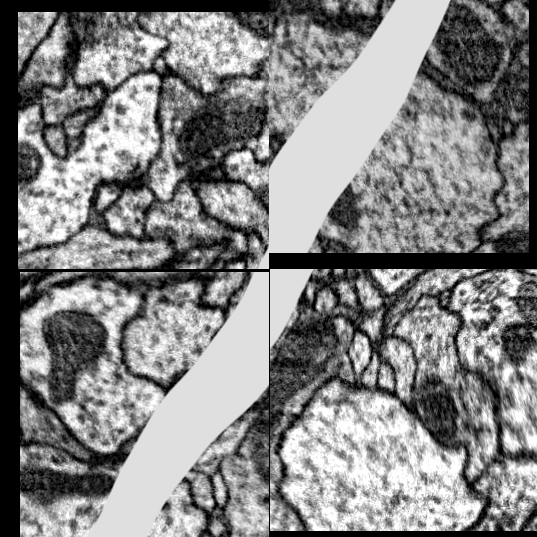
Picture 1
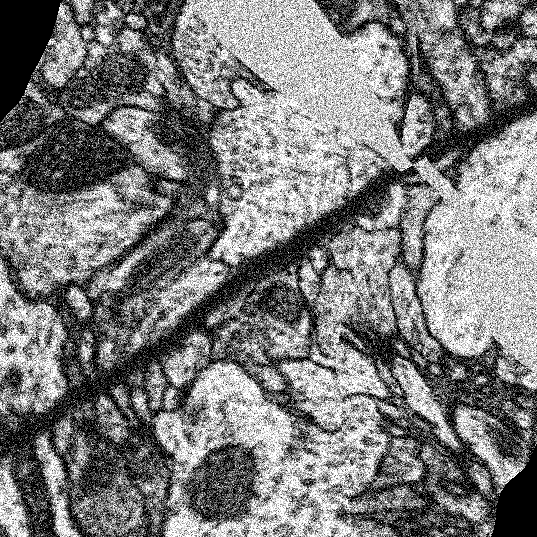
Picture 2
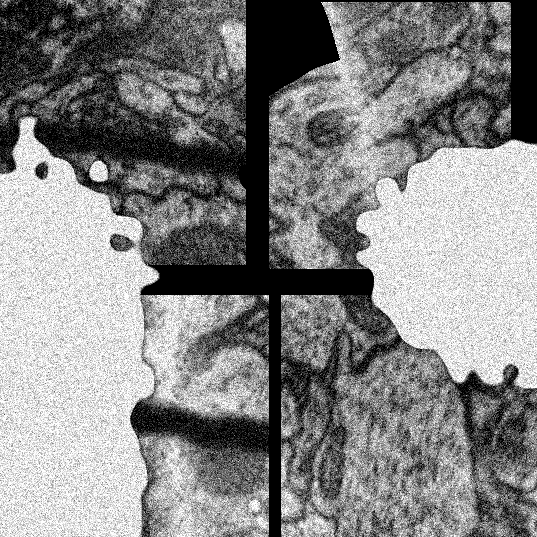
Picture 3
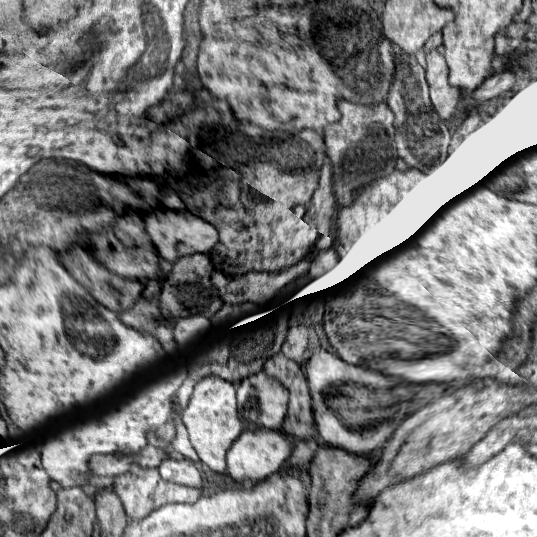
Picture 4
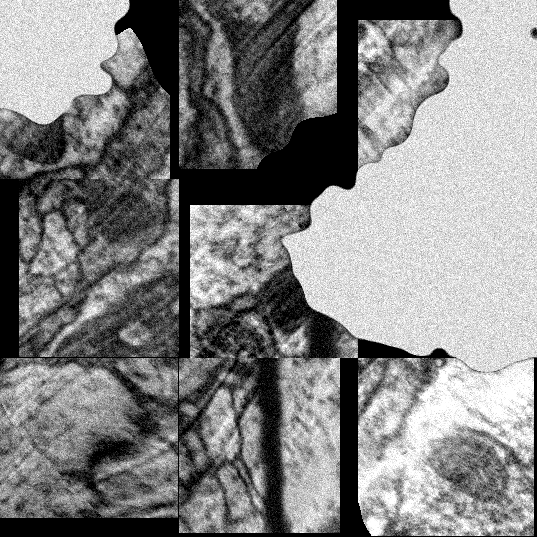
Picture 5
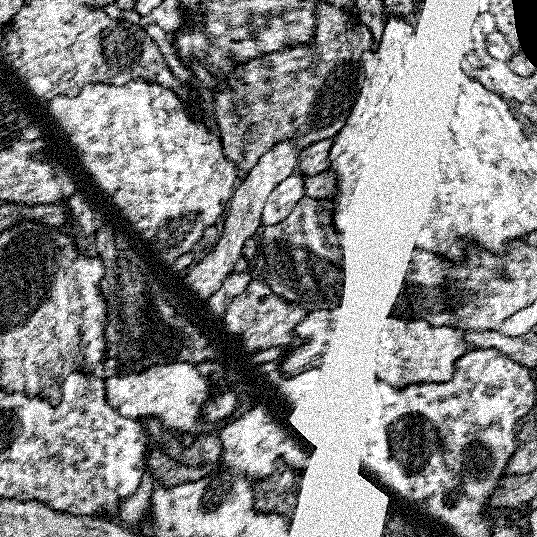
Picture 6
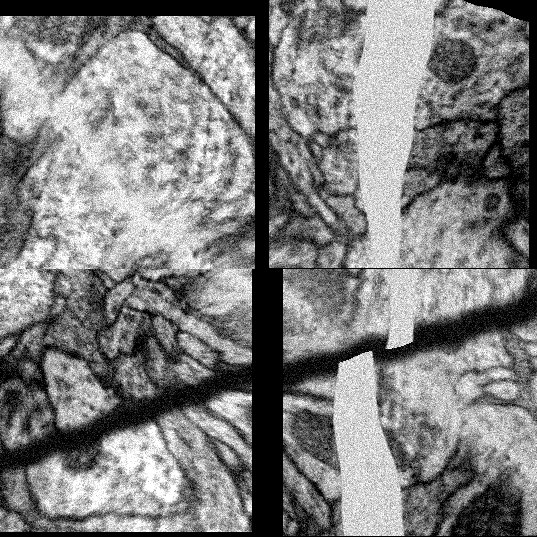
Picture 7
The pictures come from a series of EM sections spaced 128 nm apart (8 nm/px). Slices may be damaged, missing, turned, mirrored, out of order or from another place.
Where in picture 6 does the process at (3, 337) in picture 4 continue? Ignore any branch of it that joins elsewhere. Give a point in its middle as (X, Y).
(441, 451)

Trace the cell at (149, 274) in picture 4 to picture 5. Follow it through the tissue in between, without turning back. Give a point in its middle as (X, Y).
(74, 210)

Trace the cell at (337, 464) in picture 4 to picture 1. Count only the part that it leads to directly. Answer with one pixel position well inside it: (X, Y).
(386, 379)

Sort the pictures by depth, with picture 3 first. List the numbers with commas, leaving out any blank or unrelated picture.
3, 7, 1, 6, 2, 5, 4

